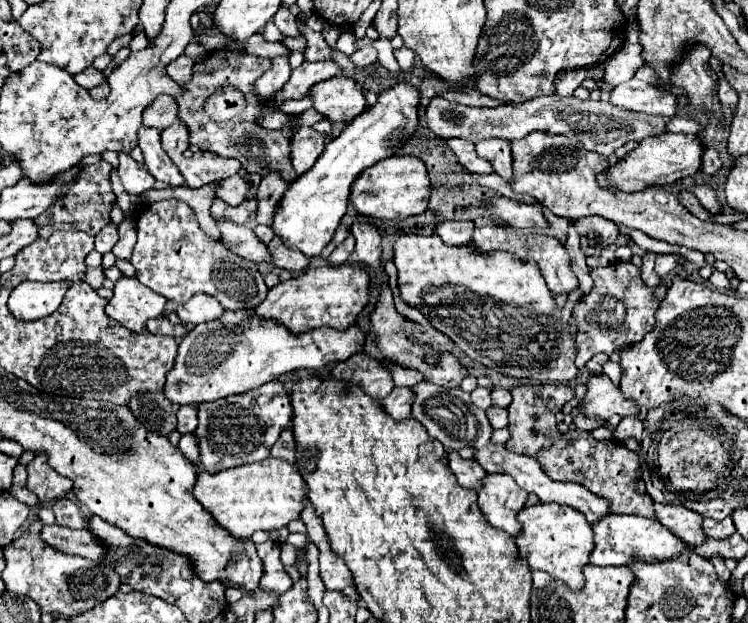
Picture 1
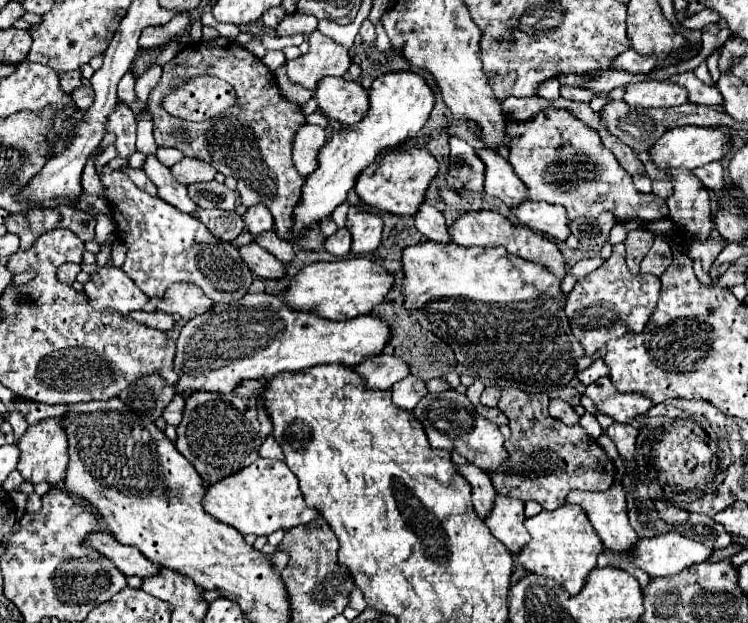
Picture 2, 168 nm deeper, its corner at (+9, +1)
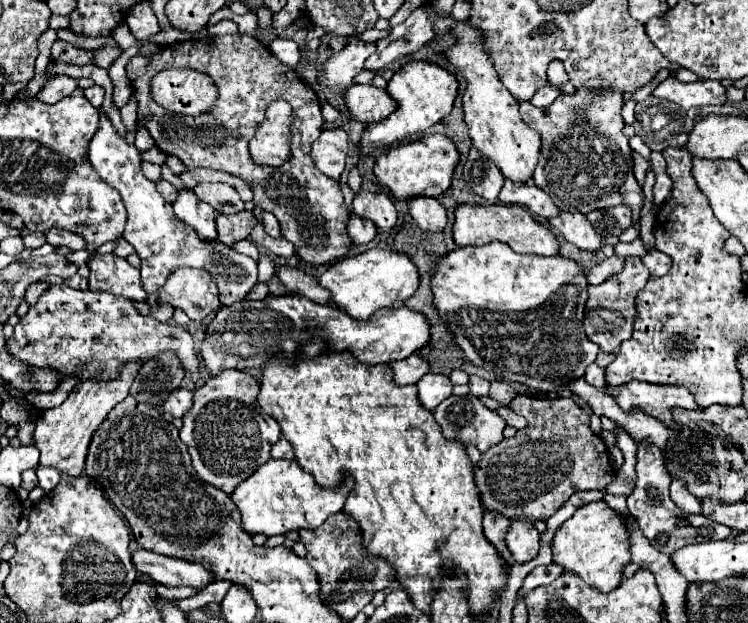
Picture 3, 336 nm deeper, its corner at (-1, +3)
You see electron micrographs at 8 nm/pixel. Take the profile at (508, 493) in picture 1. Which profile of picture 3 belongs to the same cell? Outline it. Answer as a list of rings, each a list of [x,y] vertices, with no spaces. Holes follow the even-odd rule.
[[[512,521],[508,535],[506,535],[506,545],[508,545],[516,563],[532,561],[540,549],[540,537],[538,537],[534,523]]]

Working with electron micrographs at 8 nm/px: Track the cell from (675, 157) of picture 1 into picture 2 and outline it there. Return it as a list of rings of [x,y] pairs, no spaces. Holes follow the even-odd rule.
[[[688,125],[688,127],[678,127],[678,129],[666,131],[660,137],[660,141],[656,141],[654,147],[648,149],[648,155],[660,171],[670,171],[670,169],[688,169],[688,171],[692,171],[696,167],[702,167],[702,165],[710,163],[710,161],[722,159],[728,153],[730,143],[732,143],[732,139],[728,135],[724,135],[722,131],[716,131],[716,129],[710,129],[710,127]]]

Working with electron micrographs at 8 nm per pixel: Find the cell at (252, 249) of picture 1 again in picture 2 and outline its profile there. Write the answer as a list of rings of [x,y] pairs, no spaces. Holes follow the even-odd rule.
[[[248,243],[238,247],[238,253],[246,261],[252,273],[256,273],[262,279],[278,279],[284,275],[284,265],[266,249],[262,249],[258,243]]]

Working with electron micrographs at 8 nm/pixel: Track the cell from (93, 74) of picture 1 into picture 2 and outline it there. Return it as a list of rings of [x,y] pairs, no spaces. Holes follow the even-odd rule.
[[[68,71],[60,75],[60,87],[66,93],[72,93],[74,89],[78,89],[82,85],[82,73],[80,71]]]

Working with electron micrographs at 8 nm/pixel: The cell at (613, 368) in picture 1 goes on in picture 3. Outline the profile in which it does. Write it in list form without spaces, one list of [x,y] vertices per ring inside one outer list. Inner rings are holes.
[[[592,363],[592,365],[586,369],[584,379],[586,379],[588,383],[592,383],[594,387],[604,387],[604,385],[606,385],[606,381],[604,381],[604,369],[602,369],[600,365],[596,365],[596,363]]]

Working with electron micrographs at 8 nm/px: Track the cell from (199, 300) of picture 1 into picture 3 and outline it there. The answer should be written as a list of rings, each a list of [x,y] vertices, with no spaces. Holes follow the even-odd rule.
[[[176,269],[168,275],[164,289],[158,291],[158,301],[182,309],[192,321],[204,321],[220,309],[218,287],[204,269]]]

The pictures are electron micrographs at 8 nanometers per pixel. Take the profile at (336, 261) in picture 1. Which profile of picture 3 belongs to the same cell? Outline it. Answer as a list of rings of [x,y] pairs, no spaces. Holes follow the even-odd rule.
[[[352,213],[350,221],[348,221],[348,235],[354,241],[354,245],[366,245],[366,243],[370,243],[376,237],[376,233],[378,233],[378,229],[376,229],[376,225],[372,221],[356,217]]]

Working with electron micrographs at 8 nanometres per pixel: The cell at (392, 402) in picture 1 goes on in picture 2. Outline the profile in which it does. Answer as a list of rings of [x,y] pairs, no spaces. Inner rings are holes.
[[[408,375],[406,379],[394,383],[394,387],[390,389],[392,393],[392,403],[398,405],[400,409],[408,409],[412,411],[416,407],[416,403],[428,393],[426,387],[424,387],[424,381],[414,377],[414,375]]]

